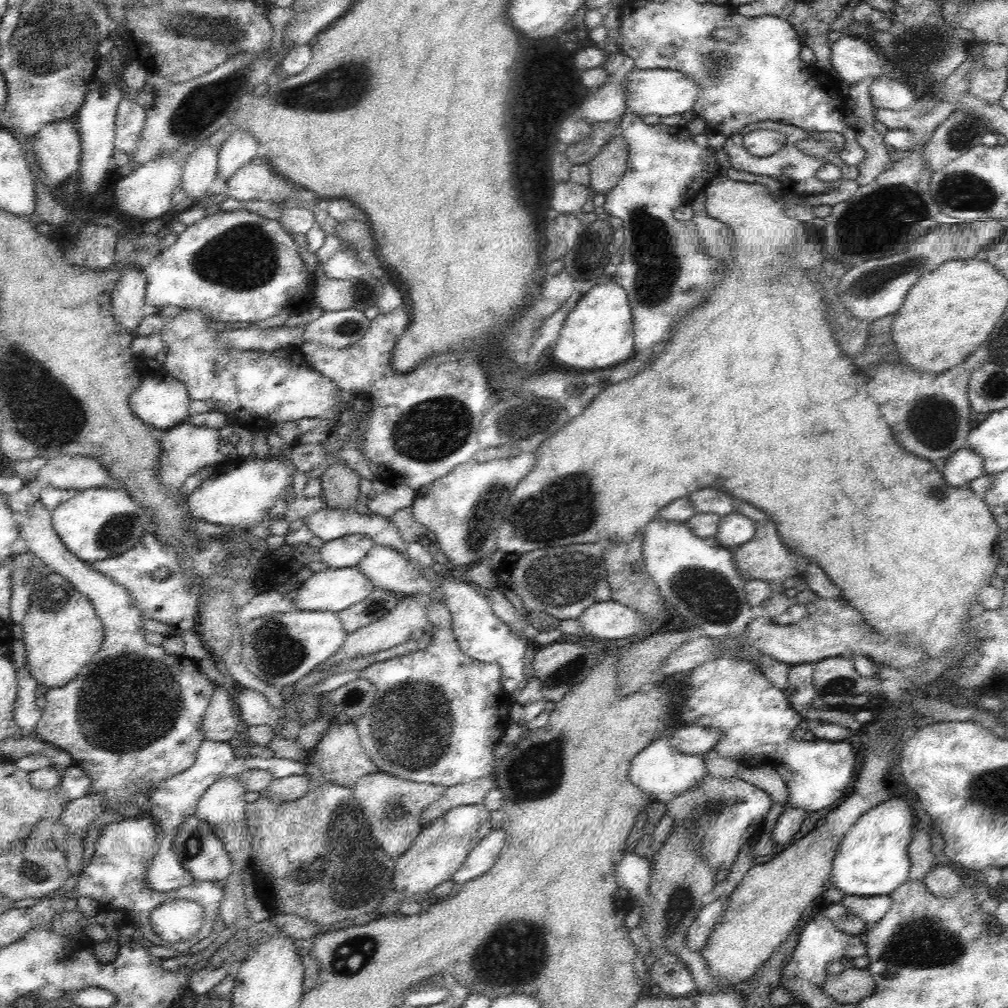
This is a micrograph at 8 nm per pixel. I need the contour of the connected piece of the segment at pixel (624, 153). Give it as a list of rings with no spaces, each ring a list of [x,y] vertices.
[[[621,133],[600,149],[589,163],[591,179],[589,187],[593,194],[606,194],[614,188],[625,173],[628,162],[628,143]]]

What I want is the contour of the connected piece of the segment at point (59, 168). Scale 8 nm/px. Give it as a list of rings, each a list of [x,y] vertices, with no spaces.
[[[73,120],[47,124],[31,140],[38,164],[37,174],[47,185],[63,184],[80,168],[82,149]]]

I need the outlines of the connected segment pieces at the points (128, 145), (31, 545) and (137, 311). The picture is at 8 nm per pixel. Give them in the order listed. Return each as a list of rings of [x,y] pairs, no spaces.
[[[121,97],[115,114],[115,139],[113,143],[116,150],[126,154],[133,152],[145,120],[146,110],[142,106],[130,97]]]
[[[40,498],[32,509],[17,518],[19,537],[25,540],[28,550],[40,557],[52,572],[63,576],[78,592],[88,597],[103,624],[104,633],[100,650],[77,676],[68,684],[45,692],[46,703],[40,720],[33,728],[34,735],[42,742],[69,752],[72,764],[79,766],[92,780],[88,795],[102,794],[105,798],[104,810],[116,812],[120,804],[134,803],[138,792],[148,795],[163,780],[180,774],[194,764],[198,748],[205,739],[201,729],[202,716],[210,704],[215,686],[200,672],[194,660],[184,655],[167,658],[162,646],[152,646],[145,640],[146,630],[142,627],[144,616],[134,606],[130,593],[122,585],[94,572],[66,548],[54,530],[52,511],[42,505]]]
[[[132,267],[126,270],[118,280],[111,294],[110,304],[114,318],[126,331],[135,333],[137,326],[146,317],[143,312],[145,306],[145,288],[147,277],[144,276],[143,268]]]

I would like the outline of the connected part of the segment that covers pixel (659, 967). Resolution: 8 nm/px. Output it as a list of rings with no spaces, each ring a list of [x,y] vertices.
[[[677,953],[667,954],[649,966],[652,985],[658,986],[661,995],[668,997],[687,996],[697,989],[692,971],[688,969],[685,959]]]

